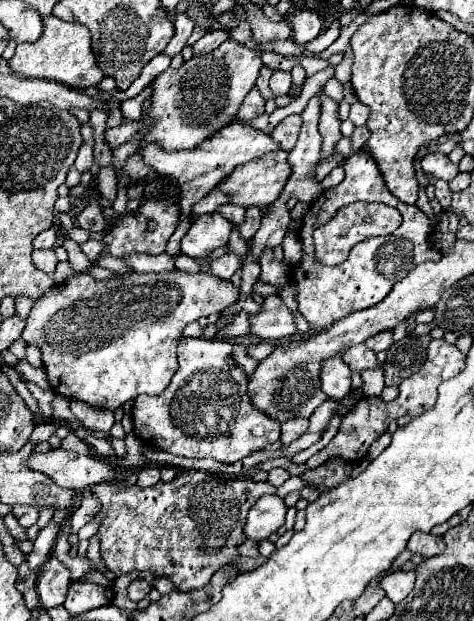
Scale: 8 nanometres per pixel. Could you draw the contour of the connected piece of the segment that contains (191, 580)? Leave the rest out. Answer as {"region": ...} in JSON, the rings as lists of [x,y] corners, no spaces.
{"region":[[[181,471],[169,483],[157,483],[153,487],[139,487],[139,485],[125,485],[123,481],[109,481],[109,483],[95,483],[91,485],[93,497],[99,499],[101,509],[95,515],[99,521],[97,535],[101,539],[101,557],[105,565],[119,577],[133,571],[151,571],[157,577],[167,577],[175,583],[179,591],[193,591],[207,585],[213,573],[231,563],[237,555],[237,545],[245,541],[243,525],[249,507],[267,493],[275,493],[275,487],[267,481],[257,483],[245,477],[231,477],[219,475],[209,471]]]}

